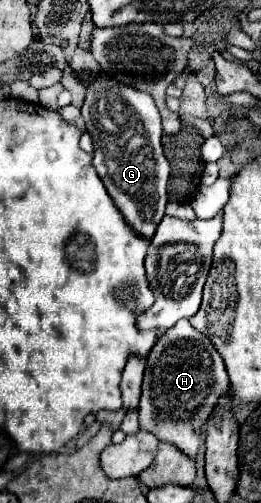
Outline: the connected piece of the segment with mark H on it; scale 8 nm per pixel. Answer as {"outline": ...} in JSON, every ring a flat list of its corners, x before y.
{"outline":[[179,320,173,328,169,328,169,332,159,336,153,352,147,356,139,402,139,426,195,458,203,424,227,390,229,376,215,346,207,336,195,330,189,320]]}

